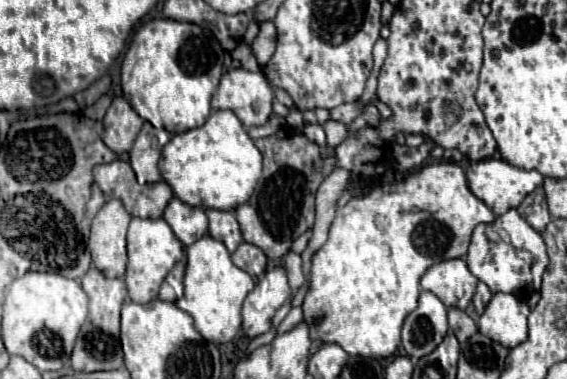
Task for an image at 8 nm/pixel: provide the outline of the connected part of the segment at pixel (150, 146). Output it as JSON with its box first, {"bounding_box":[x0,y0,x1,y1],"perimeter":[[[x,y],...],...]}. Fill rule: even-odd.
{"bounding_box":[129,122,171,184],"perimeter":[[[149,122],[141,128],[129,156],[131,156],[131,168],[137,174],[139,184],[149,184],[149,182],[159,182],[159,160],[161,149],[169,140],[171,134],[164,129],[156,129]]]}

